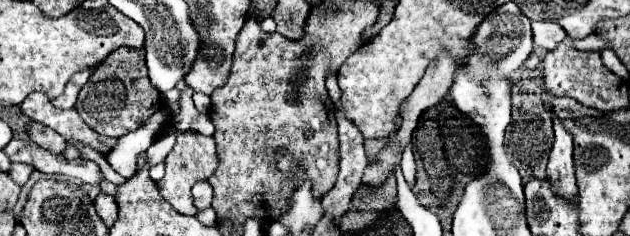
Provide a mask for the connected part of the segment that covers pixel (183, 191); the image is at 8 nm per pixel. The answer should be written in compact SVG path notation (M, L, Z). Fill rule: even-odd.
M197 132L177 134L175 146L165 158L165 176L157 182L159 194L163 194L163 198L173 208L181 210L181 214L195 216L198 210L193 204L191 186L195 182L208 180L214 174L215 168L217 168L217 152L215 152L213 138L207 138L207 136L197 134Z

